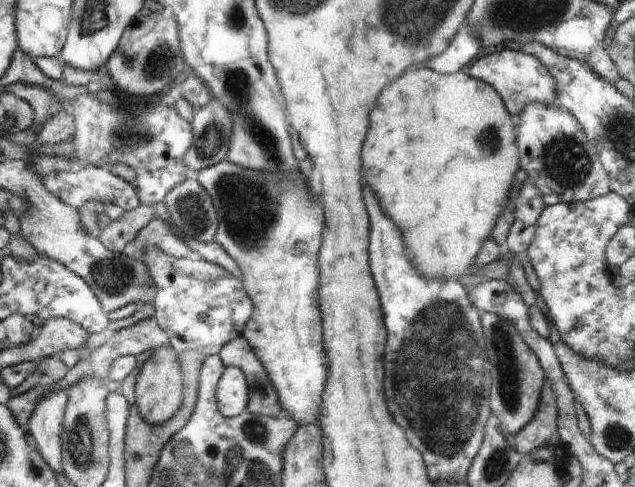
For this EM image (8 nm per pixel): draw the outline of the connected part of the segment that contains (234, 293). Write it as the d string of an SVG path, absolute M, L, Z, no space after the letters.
M145 248L143 262L156 289L153 318L165 332L169 346L177 354L197 350L205 357L218 355L227 342L242 337L243 330L253 314L253 304L244 290L242 281L237 278L217 276L211 280L197 280L193 276L177 272L174 261L159 248Z

